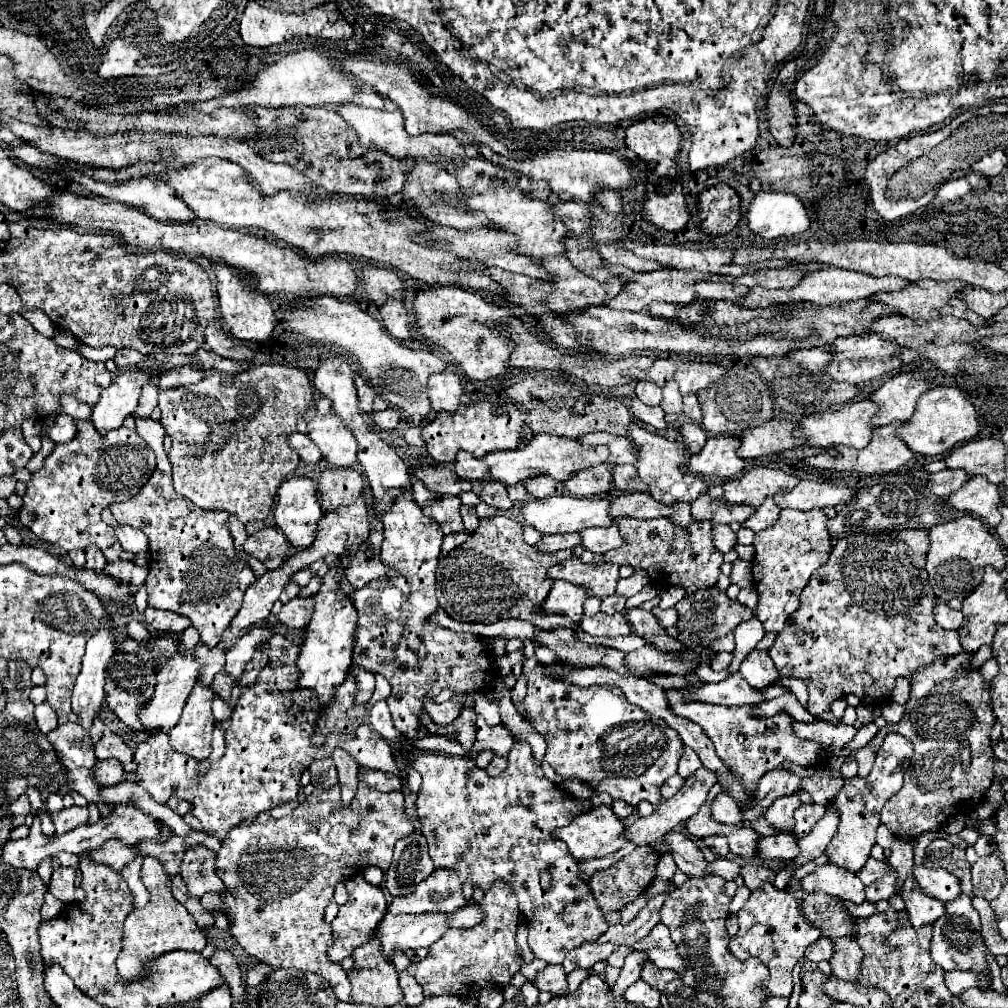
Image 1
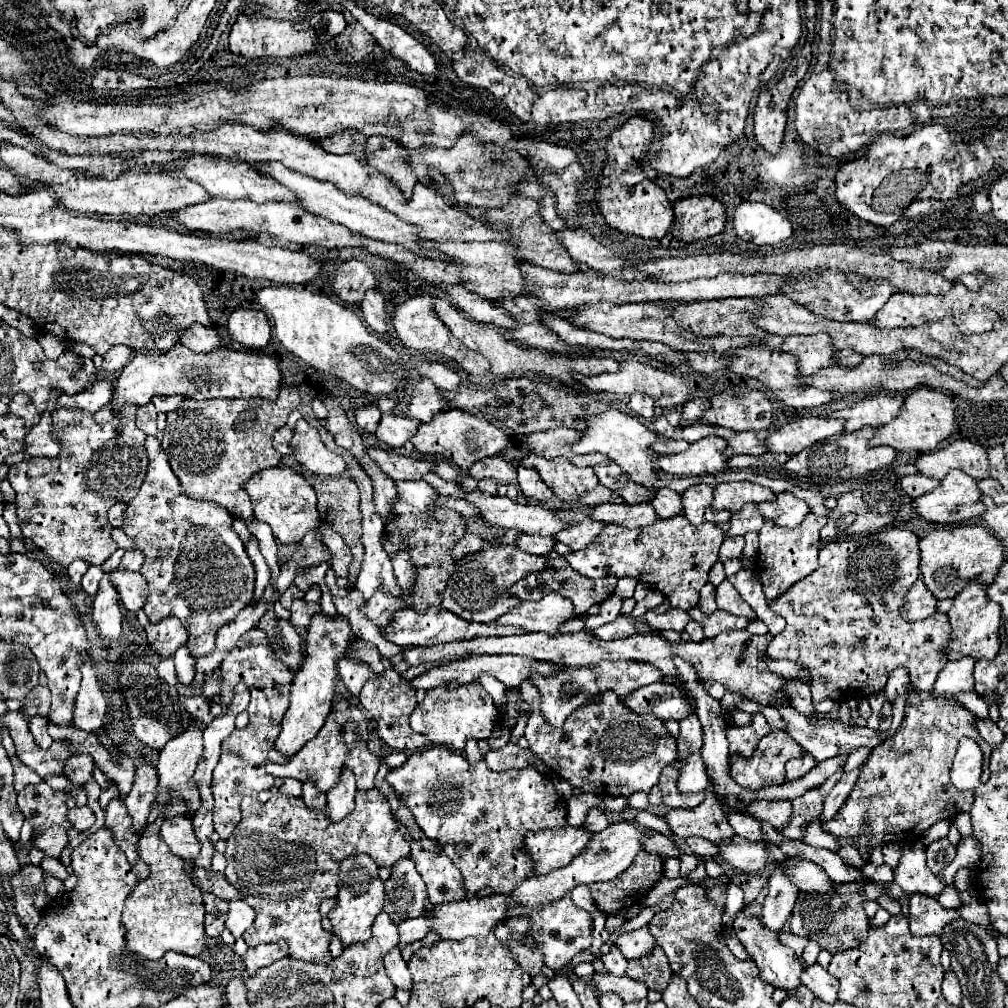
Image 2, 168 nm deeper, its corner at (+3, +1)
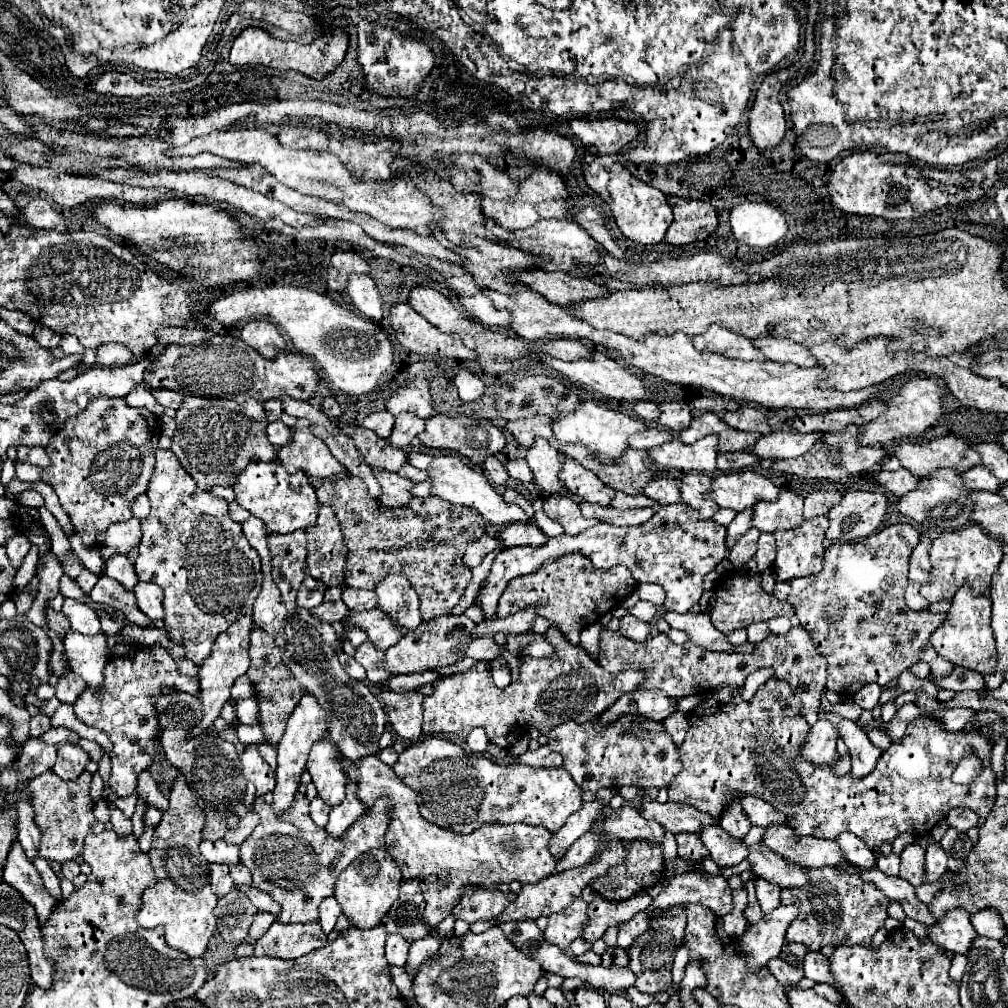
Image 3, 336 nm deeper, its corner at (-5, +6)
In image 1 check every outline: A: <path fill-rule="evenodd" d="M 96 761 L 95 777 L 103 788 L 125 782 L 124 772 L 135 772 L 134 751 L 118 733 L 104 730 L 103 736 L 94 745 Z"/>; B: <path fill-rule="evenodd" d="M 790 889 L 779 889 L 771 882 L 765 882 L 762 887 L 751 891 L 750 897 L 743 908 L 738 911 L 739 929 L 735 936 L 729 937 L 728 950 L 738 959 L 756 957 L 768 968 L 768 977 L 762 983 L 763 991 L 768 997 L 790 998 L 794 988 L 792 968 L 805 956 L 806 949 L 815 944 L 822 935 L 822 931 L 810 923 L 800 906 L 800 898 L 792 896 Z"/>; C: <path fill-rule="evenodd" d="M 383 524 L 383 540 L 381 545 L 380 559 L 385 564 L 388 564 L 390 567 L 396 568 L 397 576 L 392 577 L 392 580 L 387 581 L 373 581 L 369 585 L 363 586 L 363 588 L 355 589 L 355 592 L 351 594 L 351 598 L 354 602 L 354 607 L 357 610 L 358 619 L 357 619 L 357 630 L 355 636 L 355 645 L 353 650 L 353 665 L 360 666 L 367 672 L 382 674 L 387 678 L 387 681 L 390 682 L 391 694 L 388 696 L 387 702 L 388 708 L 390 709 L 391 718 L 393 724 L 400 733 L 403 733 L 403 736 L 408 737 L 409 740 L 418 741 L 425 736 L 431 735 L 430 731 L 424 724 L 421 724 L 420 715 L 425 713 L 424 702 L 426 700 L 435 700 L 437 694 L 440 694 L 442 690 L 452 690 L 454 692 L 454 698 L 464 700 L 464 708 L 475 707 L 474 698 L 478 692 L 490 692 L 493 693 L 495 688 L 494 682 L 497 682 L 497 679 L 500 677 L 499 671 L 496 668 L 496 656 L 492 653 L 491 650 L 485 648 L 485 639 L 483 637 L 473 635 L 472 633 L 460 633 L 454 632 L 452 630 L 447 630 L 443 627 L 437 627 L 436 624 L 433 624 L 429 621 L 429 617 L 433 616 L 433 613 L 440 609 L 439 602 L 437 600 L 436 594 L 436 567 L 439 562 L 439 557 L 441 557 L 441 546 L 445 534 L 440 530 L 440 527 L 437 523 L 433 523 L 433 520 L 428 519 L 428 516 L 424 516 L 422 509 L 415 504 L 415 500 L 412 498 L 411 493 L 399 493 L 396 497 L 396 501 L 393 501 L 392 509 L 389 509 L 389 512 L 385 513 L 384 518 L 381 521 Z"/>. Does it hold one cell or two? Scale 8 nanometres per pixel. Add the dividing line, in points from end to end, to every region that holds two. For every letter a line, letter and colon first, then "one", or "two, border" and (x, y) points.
A: two, border (97, 759), (115, 758), (121, 763), (124, 771)
B: one
C: one

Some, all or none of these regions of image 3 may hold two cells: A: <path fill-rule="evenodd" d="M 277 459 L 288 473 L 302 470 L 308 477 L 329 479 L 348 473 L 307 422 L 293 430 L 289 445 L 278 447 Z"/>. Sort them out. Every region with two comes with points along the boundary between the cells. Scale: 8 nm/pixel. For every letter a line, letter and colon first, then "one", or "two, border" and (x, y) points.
A: one

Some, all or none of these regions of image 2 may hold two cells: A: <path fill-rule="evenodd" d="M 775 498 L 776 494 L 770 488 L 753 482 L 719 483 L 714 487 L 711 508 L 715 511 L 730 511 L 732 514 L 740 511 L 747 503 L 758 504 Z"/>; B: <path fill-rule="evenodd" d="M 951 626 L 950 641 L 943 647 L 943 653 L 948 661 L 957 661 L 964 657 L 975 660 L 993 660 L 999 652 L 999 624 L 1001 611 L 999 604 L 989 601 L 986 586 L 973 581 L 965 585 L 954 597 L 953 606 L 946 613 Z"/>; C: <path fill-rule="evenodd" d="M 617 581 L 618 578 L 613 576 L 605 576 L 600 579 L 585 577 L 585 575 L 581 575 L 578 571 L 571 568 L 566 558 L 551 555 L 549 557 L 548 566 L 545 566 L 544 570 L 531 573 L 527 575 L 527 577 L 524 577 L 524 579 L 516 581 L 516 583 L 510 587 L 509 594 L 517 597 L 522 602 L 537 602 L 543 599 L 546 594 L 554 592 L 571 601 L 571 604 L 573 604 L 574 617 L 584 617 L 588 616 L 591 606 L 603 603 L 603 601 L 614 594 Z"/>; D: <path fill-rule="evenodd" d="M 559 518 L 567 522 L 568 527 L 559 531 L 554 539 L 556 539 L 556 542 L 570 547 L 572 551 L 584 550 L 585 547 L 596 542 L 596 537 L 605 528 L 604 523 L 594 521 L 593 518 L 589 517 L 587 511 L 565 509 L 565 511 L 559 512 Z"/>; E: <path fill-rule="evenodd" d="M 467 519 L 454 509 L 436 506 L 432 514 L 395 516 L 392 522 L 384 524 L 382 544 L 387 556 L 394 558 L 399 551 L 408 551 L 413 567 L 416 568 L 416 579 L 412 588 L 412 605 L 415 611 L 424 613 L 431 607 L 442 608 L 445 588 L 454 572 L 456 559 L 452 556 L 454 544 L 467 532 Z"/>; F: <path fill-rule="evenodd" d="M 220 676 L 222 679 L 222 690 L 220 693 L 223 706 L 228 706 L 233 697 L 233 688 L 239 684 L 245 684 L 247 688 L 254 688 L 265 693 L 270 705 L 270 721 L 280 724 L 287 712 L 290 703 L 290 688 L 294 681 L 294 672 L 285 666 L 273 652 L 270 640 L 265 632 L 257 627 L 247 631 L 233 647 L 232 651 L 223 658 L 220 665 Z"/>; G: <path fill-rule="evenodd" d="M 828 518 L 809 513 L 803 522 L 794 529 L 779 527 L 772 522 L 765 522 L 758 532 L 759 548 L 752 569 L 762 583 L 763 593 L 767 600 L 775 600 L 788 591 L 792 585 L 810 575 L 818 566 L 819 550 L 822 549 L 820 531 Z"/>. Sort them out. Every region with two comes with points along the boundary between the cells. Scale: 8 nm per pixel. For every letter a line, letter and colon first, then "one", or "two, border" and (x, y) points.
A: one
B: one
C: one
D: one
E: one
F: one
G: one

